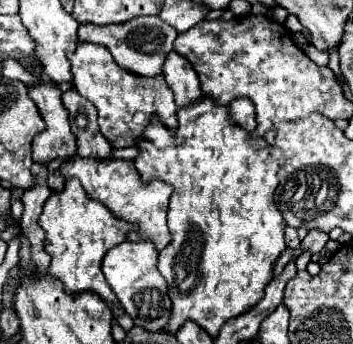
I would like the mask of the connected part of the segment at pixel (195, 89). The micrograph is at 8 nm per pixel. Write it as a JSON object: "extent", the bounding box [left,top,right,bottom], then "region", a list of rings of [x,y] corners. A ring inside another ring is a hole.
{"extent":[164,51,202,109],"region":[[[172,51],[164,63],[164,79],[174,93],[178,109],[188,107],[188,105],[202,99],[202,89],[200,89],[200,81],[198,81],[196,71],[176,51]]]}

